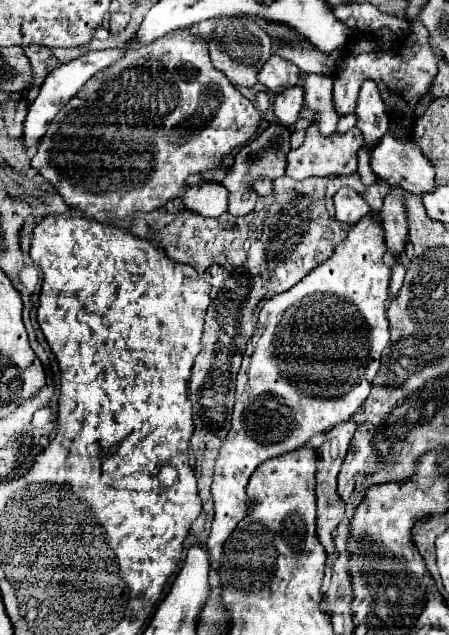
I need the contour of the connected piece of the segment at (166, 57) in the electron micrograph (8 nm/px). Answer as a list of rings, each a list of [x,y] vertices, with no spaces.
[[[174,30],[162,38],[158,38],[156,42],[148,44],[148,46],[134,46],[122,60],[114,62],[110,66],[110,74],[100,78],[100,74],[92,76],[82,88],[80,92],[56,114],[56,118],[50,122],[48,132],[42,136],[40,144],[38,144],[38,152],[32,158],[32,166],[56,188],[56,192],[64,198],[64,202],[88,216],[94,216],[98,212],[112,212],[118,218],[126,218],[132,216],[136,212],[150,212],[156,210],[164,204],[168,204],[170,200],[182,196],[188,190],[186,178],[190,174],[198,174],[198,172],[208,172],[208,170],[216,170],[220,168],[224,156],[228,156],[234,148],[246,144],[250,140],[250,136],[258,130],[261,115],[256,109],[253,102],[246,99],[236,86],[230,84],[230,80],[224,74],[218,74],[218,70],[210,64],[208,58],[208,46],[194,38],[190,34],[190,30]]]

